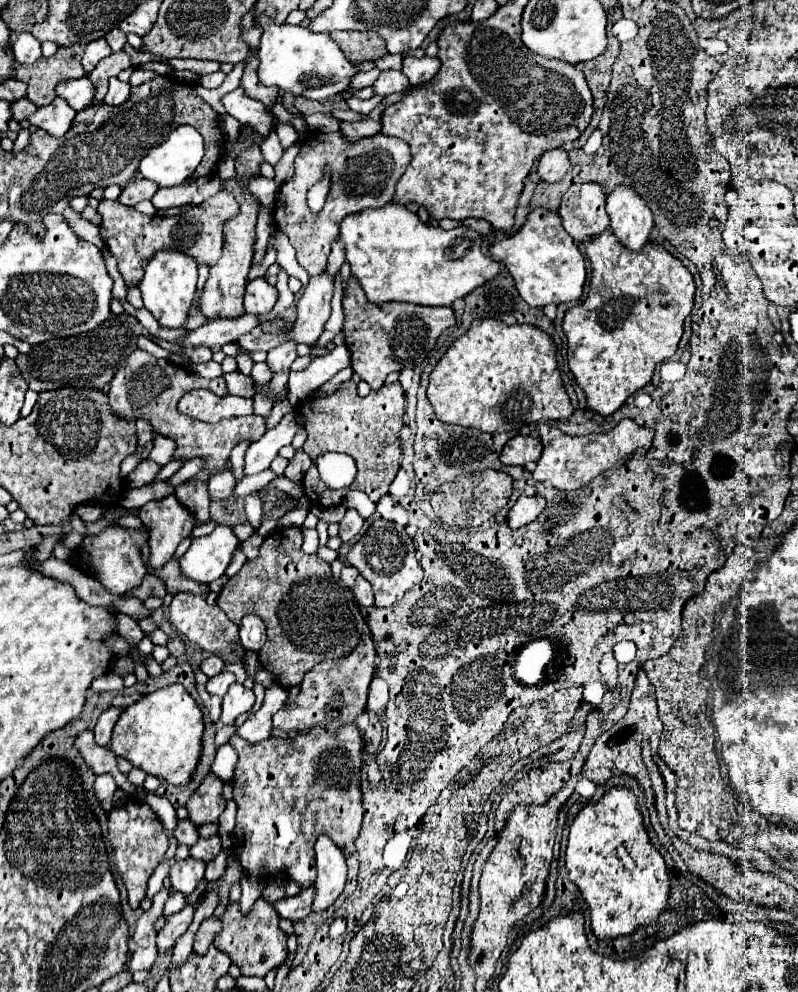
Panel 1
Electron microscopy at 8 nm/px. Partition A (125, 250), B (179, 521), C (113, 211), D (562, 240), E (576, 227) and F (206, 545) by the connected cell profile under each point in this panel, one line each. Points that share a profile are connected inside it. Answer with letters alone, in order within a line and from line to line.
A C
B
D
E
F

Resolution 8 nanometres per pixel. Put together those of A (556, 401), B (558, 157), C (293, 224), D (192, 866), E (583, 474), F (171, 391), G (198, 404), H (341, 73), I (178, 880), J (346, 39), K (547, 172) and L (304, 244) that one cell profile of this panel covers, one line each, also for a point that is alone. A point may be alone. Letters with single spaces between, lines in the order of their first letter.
A
B K
C L
D I
E
F
G
H
J

